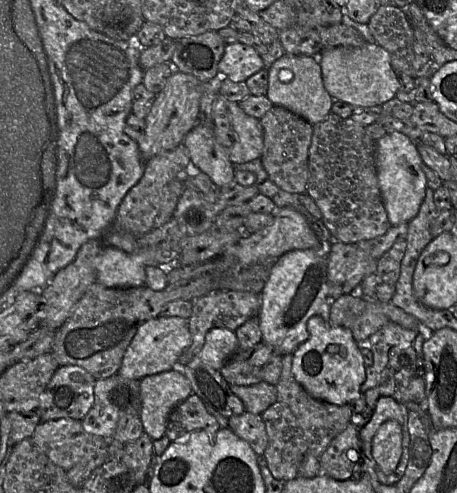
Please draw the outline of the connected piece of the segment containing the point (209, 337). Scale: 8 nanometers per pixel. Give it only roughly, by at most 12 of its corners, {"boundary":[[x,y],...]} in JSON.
{"boundary":[[212,328],[199,358],[220,371],[238,350],[234,331]]}

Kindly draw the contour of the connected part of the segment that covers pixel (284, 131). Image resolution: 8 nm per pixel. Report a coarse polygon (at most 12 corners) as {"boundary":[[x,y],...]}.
{"boundary":[[274,105],[259,119],[269,179],[307,193],[313,125]]}

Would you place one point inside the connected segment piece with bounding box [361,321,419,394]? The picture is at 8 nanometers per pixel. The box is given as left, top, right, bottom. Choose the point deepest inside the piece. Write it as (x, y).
(383, 340)

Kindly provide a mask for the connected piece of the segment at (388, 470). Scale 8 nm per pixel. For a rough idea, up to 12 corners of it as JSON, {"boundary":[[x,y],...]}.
{"boundary":[[384,422],[373,438],[375,461],[392,474],[403,452],[403,428]]}

